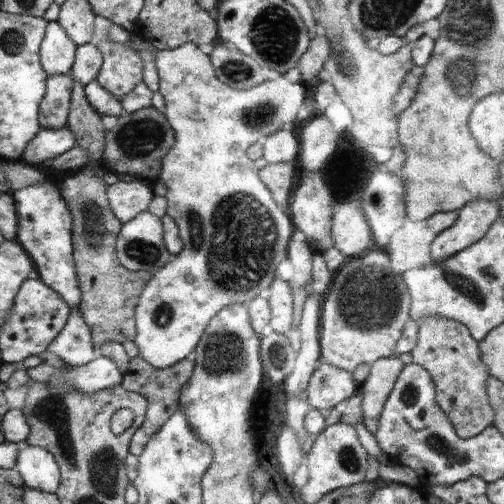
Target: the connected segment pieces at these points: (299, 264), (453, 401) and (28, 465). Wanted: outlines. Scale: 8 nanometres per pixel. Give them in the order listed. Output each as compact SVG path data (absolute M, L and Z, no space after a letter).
M293 229L288 246L288 258L294 264L294 274L288 281L292 288L302 288L311 279L313 252L306 240L306 235L298 229Z
M424 316L417 322L418 336L415 347L410 351L413 362L425 368L435 384L436 402L442 408L442 412L448 416L449 422L456 428L456 434L460 438L470 438L480 434L482 430L490 427L494 422L494 410L488 402L486 380L490 375L488 368L480 360L479 343L472 338L469 330L455 320L446 318L432 318Z
M23 444L16 469L26 482L26 488L54 494L60 486L61 474L56 460L44 448Z

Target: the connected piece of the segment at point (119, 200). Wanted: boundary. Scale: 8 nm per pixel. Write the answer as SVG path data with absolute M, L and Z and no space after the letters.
M136 180L134 182L116 182L107 192L111 208L123 223L128 223L136 215L147 211L154 196L152 185Z

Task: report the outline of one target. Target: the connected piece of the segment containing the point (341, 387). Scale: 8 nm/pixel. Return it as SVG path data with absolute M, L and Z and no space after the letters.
M321 357L319 362L322 366L312 371L305 392L311 408L326 415L336 404L354 395L359 386L346 370L328 364L324 357Z

